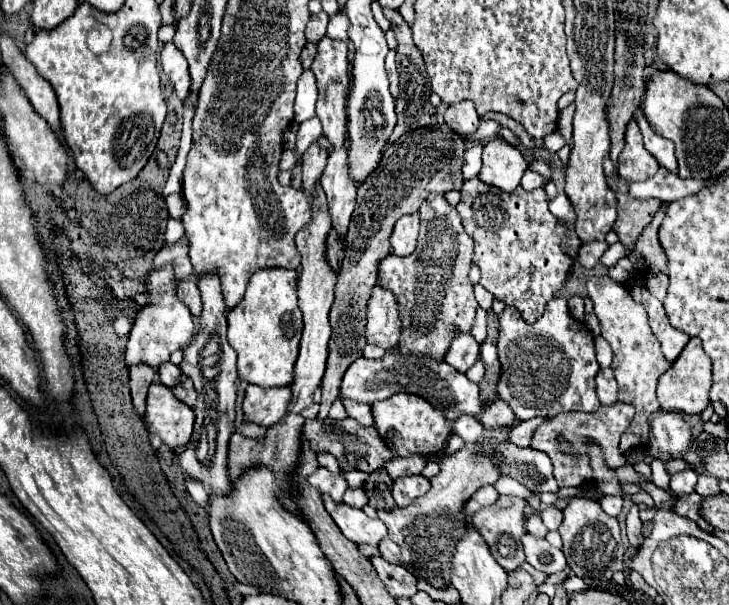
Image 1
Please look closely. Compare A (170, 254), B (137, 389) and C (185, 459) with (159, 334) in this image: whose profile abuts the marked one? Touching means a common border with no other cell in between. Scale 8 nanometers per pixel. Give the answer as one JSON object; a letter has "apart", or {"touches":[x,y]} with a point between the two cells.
{"A":{"touches":[173,269]},"B":{"touches":[143,363]},"C":{"touches":[190,341]}}

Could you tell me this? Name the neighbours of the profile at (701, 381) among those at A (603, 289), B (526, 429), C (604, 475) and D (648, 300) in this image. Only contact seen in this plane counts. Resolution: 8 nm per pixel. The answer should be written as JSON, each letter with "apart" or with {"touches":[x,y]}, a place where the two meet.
{"A":{"touches":[656,388]},"B":"apart","C":"apart","D":{"touches":[681,350]}}

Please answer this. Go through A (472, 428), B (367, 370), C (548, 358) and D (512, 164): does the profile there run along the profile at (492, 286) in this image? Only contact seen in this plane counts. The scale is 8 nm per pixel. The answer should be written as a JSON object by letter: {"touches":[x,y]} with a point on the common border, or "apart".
{"A":"apart","B":"apart","C":{"touches":[535,320]},"D":{"touches":[497,186]}}

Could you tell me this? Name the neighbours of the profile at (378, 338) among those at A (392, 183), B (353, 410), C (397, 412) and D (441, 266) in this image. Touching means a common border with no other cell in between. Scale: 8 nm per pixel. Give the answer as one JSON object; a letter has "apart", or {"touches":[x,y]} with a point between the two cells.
{"A":{"touches":[365,312]},"B":"apart","C":"apart","D":{"touches":[397,307]}}

